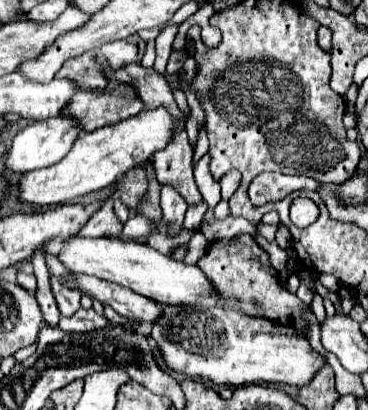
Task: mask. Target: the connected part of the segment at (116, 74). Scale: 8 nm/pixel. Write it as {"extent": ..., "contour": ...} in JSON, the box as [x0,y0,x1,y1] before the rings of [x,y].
{"extent":[102,63,176,109],"contour":[[[102,63],[104,77],[108,81],[134,81],[138,89],[142,89],[142,101],[146,101],[146,107],[154,105],[170,105],[170,109],[176,109],[176,101],[172,97],[172,87],[166,81],[166,77],[154,69],[146,69],[140,63],[128,63],[120,69],[112,69],[108,63]]]}

